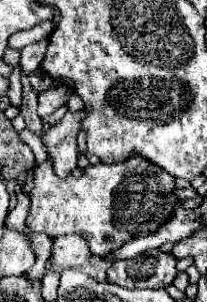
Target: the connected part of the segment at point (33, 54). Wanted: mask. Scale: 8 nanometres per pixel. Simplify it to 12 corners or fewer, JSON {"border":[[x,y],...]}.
{"border":[[49,39],[23,47],[21,63],[23,75],[39,69],[45,57]]}

